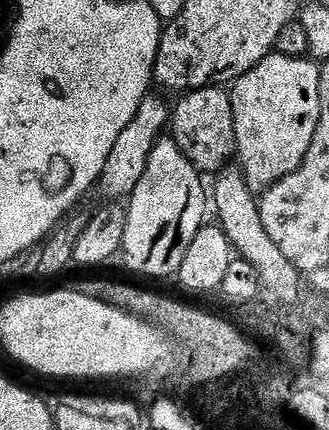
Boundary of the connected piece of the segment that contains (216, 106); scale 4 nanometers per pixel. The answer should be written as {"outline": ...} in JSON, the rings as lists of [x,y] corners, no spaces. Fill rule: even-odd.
{"outline":[[[220,86],[191,89],[179,97],[170,112],[170,136],[186,158],[202,174],[216,174],[233,159],[236,151],[232,98]]]}

